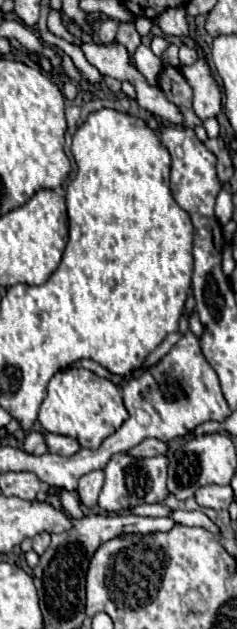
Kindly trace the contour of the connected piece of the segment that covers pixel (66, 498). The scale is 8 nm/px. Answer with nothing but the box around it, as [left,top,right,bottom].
[54,490,82,518]

